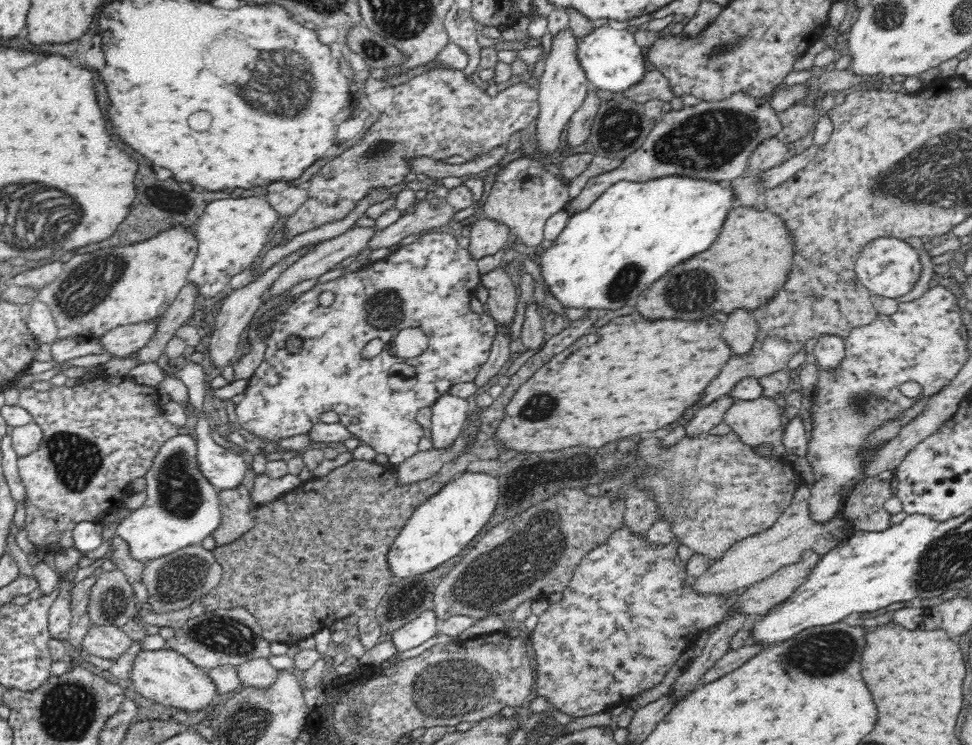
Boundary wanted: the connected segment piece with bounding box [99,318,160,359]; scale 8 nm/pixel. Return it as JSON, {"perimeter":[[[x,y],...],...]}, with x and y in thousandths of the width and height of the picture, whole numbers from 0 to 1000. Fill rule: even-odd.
{"perimeter":[[[165,427],[116,440],[102,454],[103,463],[115,482],[132,481],[154,459],[154,454],[160,448],[163,432]]]}

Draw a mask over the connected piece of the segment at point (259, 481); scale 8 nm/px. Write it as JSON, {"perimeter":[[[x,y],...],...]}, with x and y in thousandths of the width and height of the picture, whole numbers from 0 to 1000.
{"perimeter":[[[273,634],[266,635],[262,640],[261,655],[259,655],[259,675],[261,681],[273,679],[285,671],[290,663],[307,655],[311,648],[305,638],[295,636],[290,642],[279,643]]]}

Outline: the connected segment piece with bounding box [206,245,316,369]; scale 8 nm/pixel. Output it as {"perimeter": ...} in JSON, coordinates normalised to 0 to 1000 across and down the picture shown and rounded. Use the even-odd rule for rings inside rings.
{"perimeter":[[[325,329],[318,332],[320,332],[318,337],[315,337],[313,332],[293,348],[288,349],[288,352],[282,354],[279,360],[270,366],[270,369],[262,370],[257,381],[253,381],[253,384],[246,388],[241,388],[237,396],[233,397],[230,405],[227,407],[226,416],[223,417],[221,442],[217,448],[215,464],[212,470],[212,475],[215,475],[216,489],[219,489],[222,494],[228,495],[237,485],[242,486],[245,482],[245,456],[247,456],[247,450],[255,439],[255,435],[259,432],[259,424],[261,424],[261,419],[265,416],[265,411],[267,411],[270,400],[272,395],[274,395],[274,389],[280,384],[289,365],[296,361],[297,357],[302,354],[307,348],[313,346],[317,338],[321,338],[321,336],[325,333]],[[291,349],[292,352],[289,353]]]}

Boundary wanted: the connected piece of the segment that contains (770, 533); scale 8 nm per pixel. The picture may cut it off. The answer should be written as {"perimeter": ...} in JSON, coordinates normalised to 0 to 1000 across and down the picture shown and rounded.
{"perimeter":[[[826,647],[822,648],[811,682],[792,710],[754,730],[740,750],[731,753],[724,770],[716,774],[712,791],[718,799],[754,799],[757,792],[779,784],[796,770],[801,762],[823,752],[827,740],[837,738],[846,746],[858,736],[856,719],[870,723],[872,714],[858,711],[858,701],[842,705],[833,697],[832,666],[834,663],[828,655],[829,651]]]}

